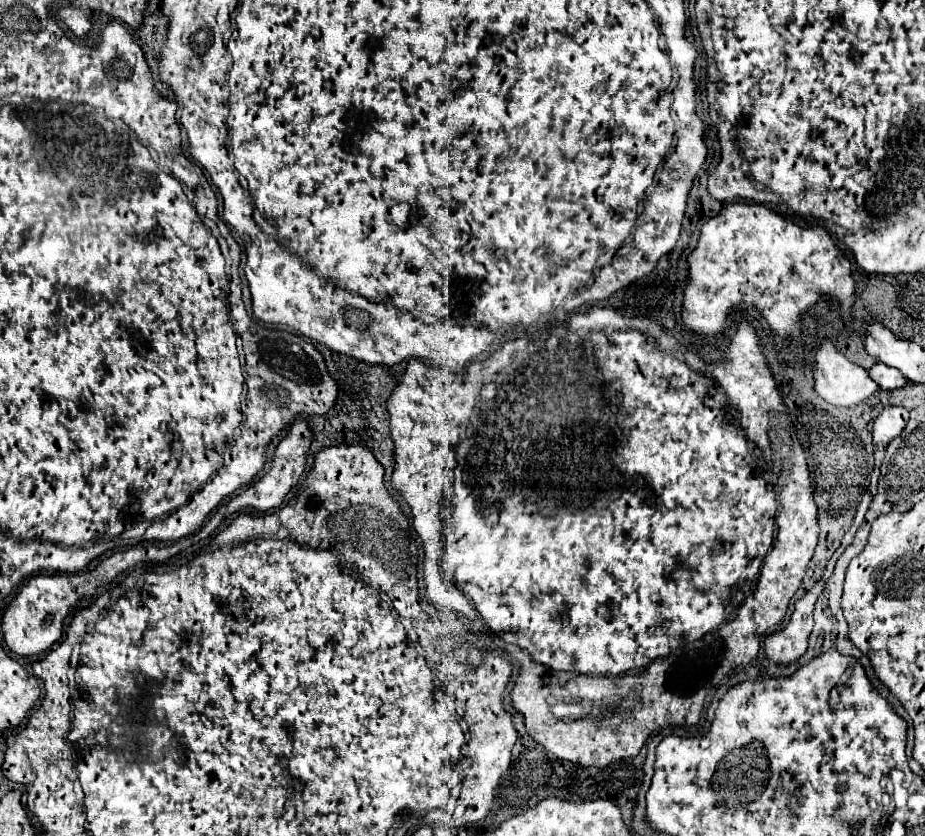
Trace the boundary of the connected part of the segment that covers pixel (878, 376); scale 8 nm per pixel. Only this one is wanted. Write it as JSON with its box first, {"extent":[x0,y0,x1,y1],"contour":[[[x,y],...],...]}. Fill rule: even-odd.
{"extent":[869,363,907,389],"contour":[[[875,363],[871,369],[869,369],[869,377],[873,377],[873,381],[881,387],[881,389],[899,389],[907,383],[907,379],[893,367],[887,367],[883,363]]]}

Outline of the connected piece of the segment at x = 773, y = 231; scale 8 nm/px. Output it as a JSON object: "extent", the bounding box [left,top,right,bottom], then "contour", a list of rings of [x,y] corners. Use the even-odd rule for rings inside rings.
{"extent":[681,203,855,341],"contour":[[[733,203],[727,205],[721,211],[721,215],[707,219],[707,223],[701,229],[699,245],[689,255],[689,273],[691,281],[685,287],[685,309],[681,315],[687,327],[705,335],[715,335],[723,331],[727,311],[737,305],[737,299],[751,301],[763,313],[769,327],[779,337],[791,341],[795,341],[801,333],[801,315],[813,303],[817,303],[819,297],[839,301],[843,311],[843,323],[851,323],[851,305],[855,293],[855,283],[851,279],[851,263],[835,247],[829,231],[823,227],[803,229],[763,205]]]}

